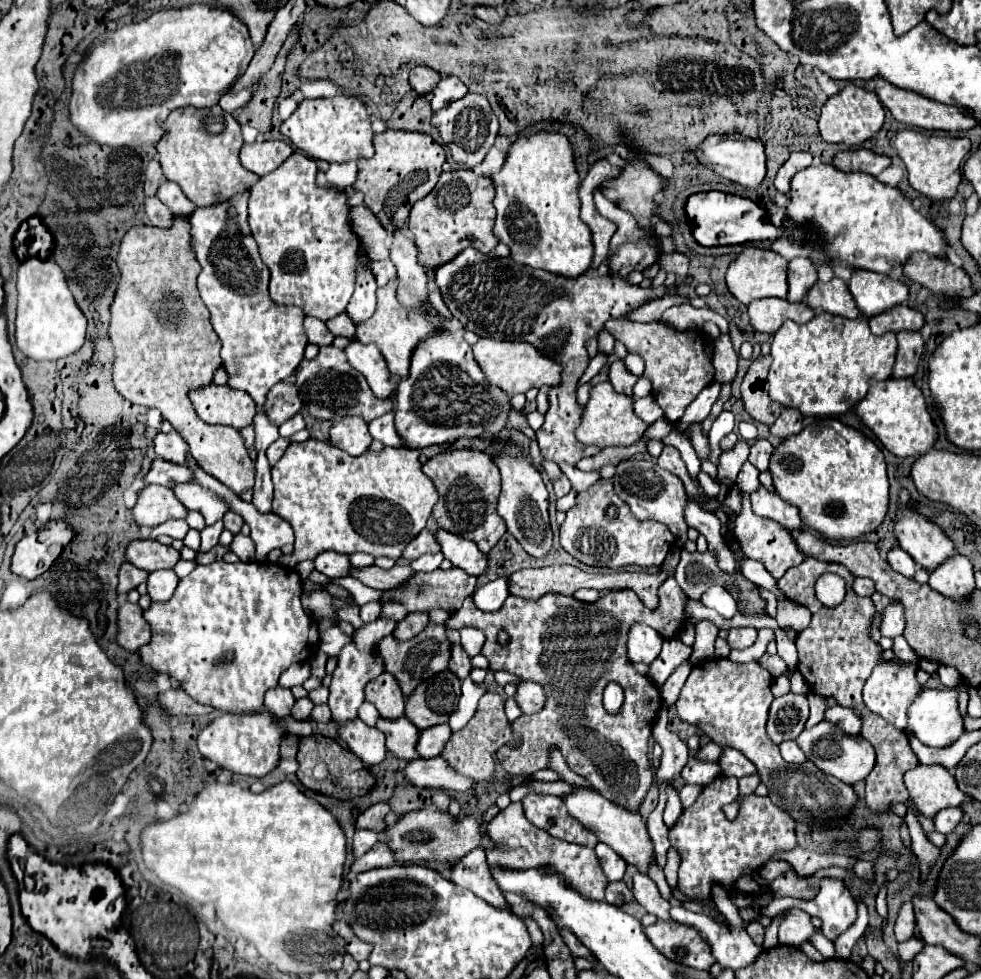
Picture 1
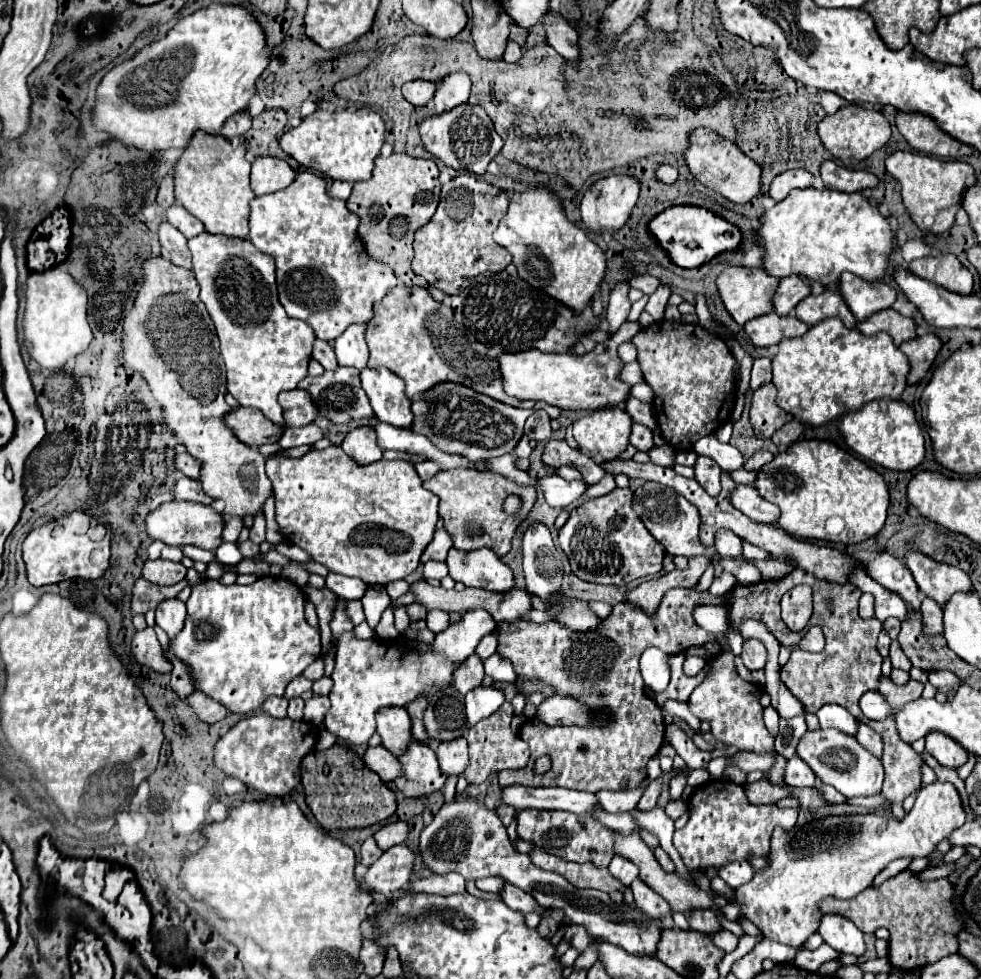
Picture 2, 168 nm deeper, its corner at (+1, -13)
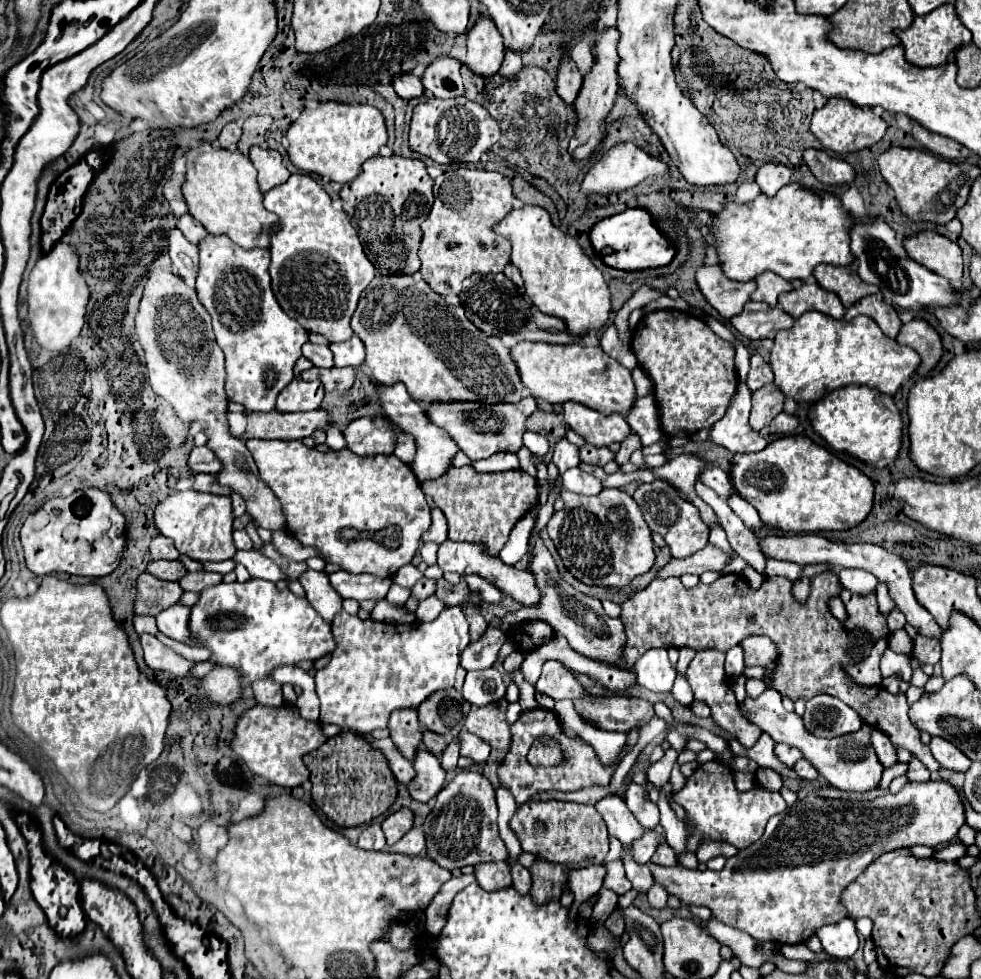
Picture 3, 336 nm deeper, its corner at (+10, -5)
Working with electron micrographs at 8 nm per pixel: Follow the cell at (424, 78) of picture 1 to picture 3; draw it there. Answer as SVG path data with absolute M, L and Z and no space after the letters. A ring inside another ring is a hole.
M404 73L404 75L398 75L392 79L392 85L398 93L398 97L402 99L414 99L414 97L420 97L424 87L422 87L422 81L418 77L414 77L412 73Z

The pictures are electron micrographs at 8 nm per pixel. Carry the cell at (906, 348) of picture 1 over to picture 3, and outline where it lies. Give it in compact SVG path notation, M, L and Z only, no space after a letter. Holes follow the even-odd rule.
M912 319L910 323L904 323L900 333L898 333L898 337L896 337L896 341L900 345L912 347L920 355L922 363L920 363L920 367L916 371L920 377L928 375L934 369L934 365L940 361L940 357L942 357L940 335L924 319Z

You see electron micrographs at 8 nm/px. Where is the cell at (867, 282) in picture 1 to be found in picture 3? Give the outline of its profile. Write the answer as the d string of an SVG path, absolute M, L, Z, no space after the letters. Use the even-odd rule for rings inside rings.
M818 265L814 269L814 277L816 277L820 287L830 289L832 293L836 293L844 307L850 307L856 301L860 301L862 297L874 295L874 293L880 291L880 289L876 289L876 285L864 283L860 279L860 275L856 273L856 269L852 269L852 267Z

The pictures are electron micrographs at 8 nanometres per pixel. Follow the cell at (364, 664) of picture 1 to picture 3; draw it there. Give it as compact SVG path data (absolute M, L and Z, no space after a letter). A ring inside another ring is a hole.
M446 607L432 623L388 625L372 619L358 619L340 611L332 621L336 649L332 661L316 671L316 693L320 697L320 723L334 723L344 731L370 735L374 729L384 729L394 709L418 707L428 695L454 685L454 673L460 665L460 653L470 643L468 617L462 607Z

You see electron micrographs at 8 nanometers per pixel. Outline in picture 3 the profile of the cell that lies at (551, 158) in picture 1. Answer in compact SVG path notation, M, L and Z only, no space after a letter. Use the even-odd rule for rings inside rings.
M524 205L514 209L504 219L500 219L492 231L512 241L512 263L524 277L526 295L542 313L564 319L568 333L578 335L598 329L608 321L610 291L604 275L600 269L596 269L592 259L572 235L552 225L544 207Z

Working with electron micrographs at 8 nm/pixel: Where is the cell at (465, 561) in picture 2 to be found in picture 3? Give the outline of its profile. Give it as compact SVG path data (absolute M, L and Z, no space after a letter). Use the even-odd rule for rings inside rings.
M446 539L440 549L438 549L438 565L444 573L452 571L452 573L458 573L458 575L478 575L486 581L490 581L494 587L498 587L502 593L514 597L516 601L520 601L522 605L534 605L538 603L538 589L536 589L536 583L534 583L534 577L530 571L520 571L516 567L510 567L506 565L500 557L492 557L486 549L484 543L456 543L456 541L450 541Z

